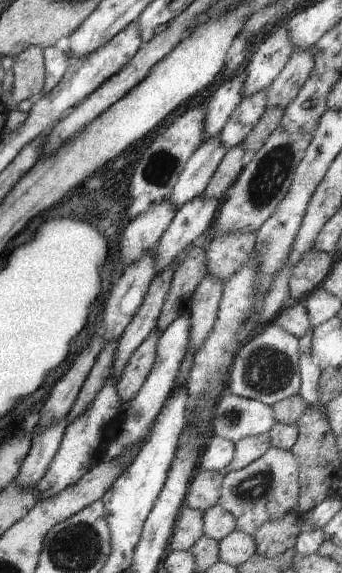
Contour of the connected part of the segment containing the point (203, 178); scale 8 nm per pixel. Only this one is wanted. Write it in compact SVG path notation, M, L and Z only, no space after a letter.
M219 136L203 141L173 187L169 200L175 211L205 192L226 153Z

